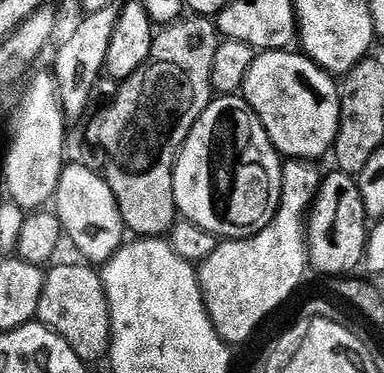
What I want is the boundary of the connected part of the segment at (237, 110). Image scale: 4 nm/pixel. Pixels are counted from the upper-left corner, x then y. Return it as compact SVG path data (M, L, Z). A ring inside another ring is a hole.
M221 94L218 95L207 106L207 110L197 119L197 125L191 130L191 134L185 143L185 149L181 151L181 157L177 159L177 167L173 170L173 197L177 203L178 213L188 223L199 226L203 230L212 232L214 236L221 238L226 235L225 220L221 216L217 216L217 208L219 210L229 210L229 200L231 194L235 194L235 186L239 186L236 178L225 182L222 188L212 188L211 185L196 184L193 176L188 172L189 160L197 160L201 156L201 160L205 164L241 164L249 166L259 164L267 174L273 176L275 182L281 182L281 169L283 167L282 157L276 148L266 147L266 152L245 152L241 153L248 146L249 140L268 141L269 135L263 126L263 122L259 122L259 118L251 110L249 103L245 101L244 95L241 94ZM217 132L217 144L221 148L234 148L237 152L213 152L213 140L209 135Z

